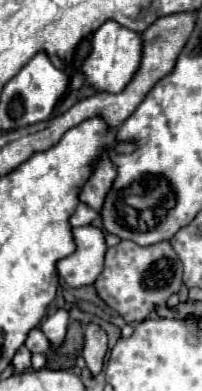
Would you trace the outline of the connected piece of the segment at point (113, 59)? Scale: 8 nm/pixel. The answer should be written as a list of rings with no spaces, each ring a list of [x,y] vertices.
[[[107,20],[105,24],[99,26],[99,30],[93,32],[93,42],[91,42],[91,52],[81,64],[81,72],[85,76],[85,82],[103,92],[121,92],[133,74],[137,72],[137,66],[141,62],[141,36],[113,20]]]

